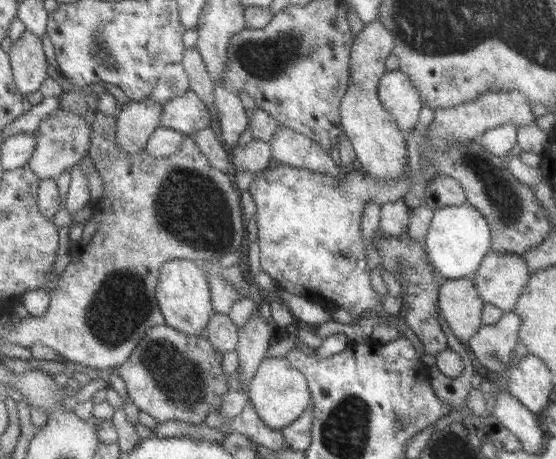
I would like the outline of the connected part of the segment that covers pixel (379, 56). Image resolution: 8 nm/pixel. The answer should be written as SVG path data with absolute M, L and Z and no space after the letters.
M379 19L363 25L352 37L347 74L347 87L338 107L340 129L350 141L359 167L377 181L393 181L407 173L407 152L405 132L397 128L387 109L379 103L377 80L385 73L384 61L393 47L393 34L379 22Z

